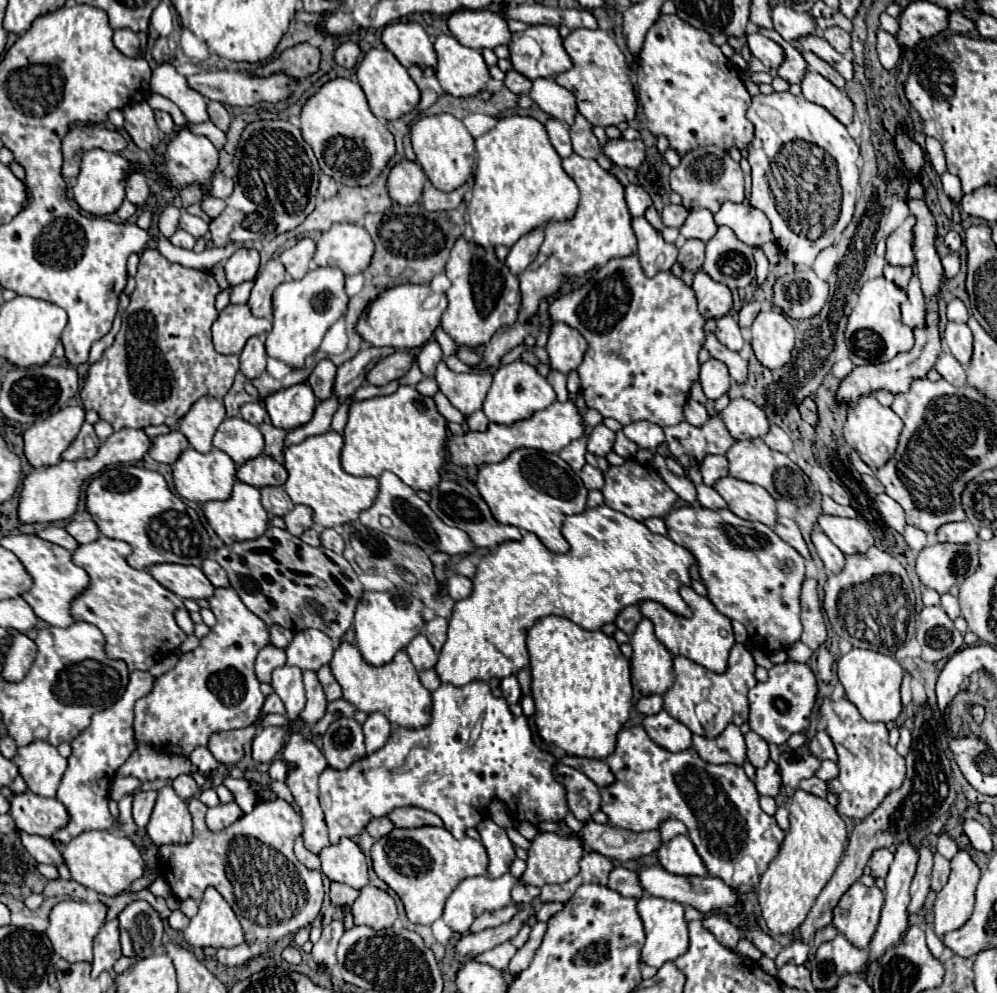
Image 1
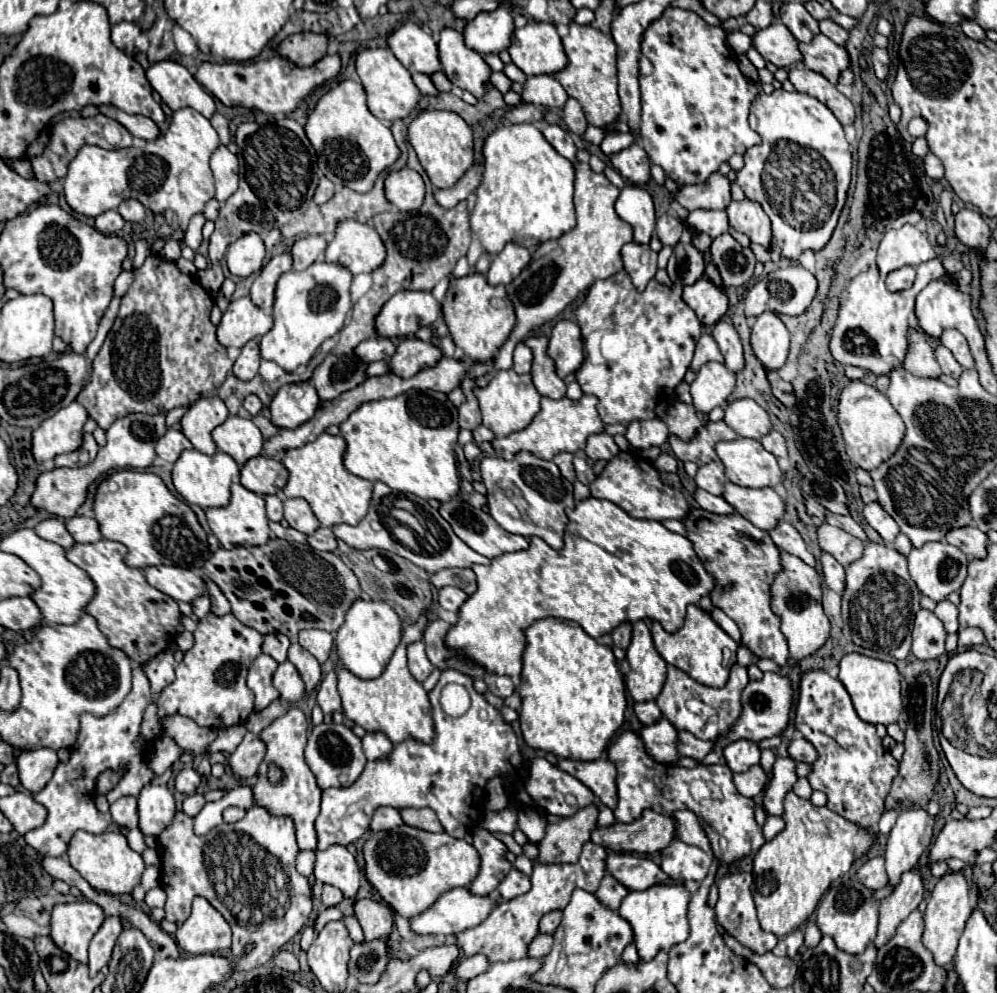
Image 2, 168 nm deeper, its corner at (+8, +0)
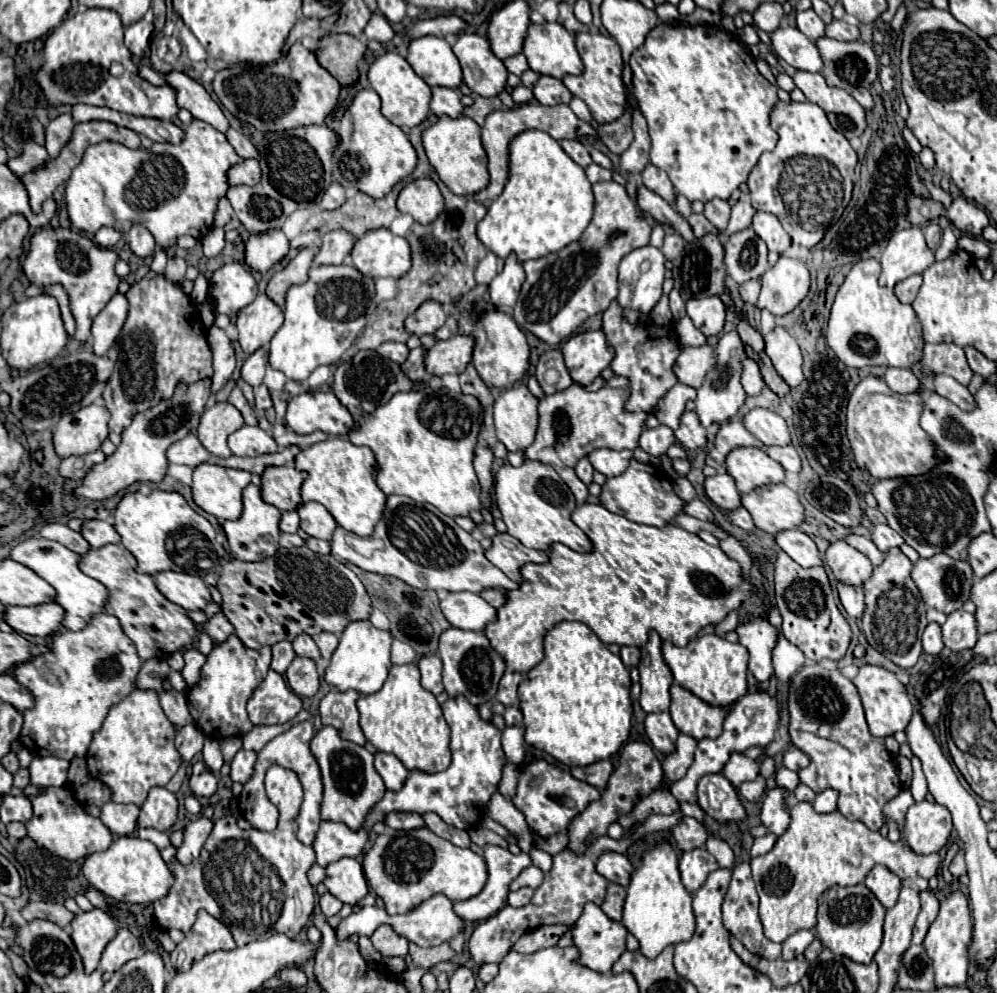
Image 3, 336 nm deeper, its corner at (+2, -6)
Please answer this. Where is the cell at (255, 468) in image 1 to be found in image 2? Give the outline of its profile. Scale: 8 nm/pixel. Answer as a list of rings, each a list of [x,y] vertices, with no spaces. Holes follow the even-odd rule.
[[[252,457],[240,471],[240,483],[258,495],[278,493],[284,489],[286,481],[286,467],[280,461],[266,457]]]

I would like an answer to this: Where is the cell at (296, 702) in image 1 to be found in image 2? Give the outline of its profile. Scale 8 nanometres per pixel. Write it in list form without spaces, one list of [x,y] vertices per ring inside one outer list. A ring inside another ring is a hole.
[[[284,661],[278,665],[278,669],[274,671],[274,687],[280,693],[280,699],[286,703],[296,703],[302,699],[304,695],[304,683],[296,671],[296,667],[290,661]]]

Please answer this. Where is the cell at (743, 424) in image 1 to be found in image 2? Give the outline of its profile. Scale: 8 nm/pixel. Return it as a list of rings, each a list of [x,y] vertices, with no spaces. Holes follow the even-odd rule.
[[[736,399],[724,409],[724,423],[740,437],[760,439],[770,431],[768,413],[752,399]]]

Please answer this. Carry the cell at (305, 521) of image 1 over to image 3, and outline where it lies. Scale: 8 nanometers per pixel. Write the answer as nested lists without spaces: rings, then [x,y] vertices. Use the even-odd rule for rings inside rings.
[[[304,503],[298,509],[298,515],[300,515],[300,527],[310,537],[332,541],[332,533],[338,527],[338,523],[322,503]]]

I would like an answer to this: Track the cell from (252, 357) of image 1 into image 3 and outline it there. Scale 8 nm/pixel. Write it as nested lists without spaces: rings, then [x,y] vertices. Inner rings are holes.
[[[258,349],[256,353],[252,353],[244,361],[244,365],[242,365],[242,379],[256,389],[262,383],[262,379],[264,379],[266,367],[268,367],[268,351],[266,349]]]

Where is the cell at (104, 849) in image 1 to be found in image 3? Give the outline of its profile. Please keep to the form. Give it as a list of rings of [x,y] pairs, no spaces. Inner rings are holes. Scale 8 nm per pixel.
[[[118,837],[106,851],[88,855],[82,865],[82,871],[84,877],[98,891],[124,903],[154,903],[158,899],[164,899],[164,895],[168,895],[170,887],[174,885],[174,875],[156,845],[138,837]]]

